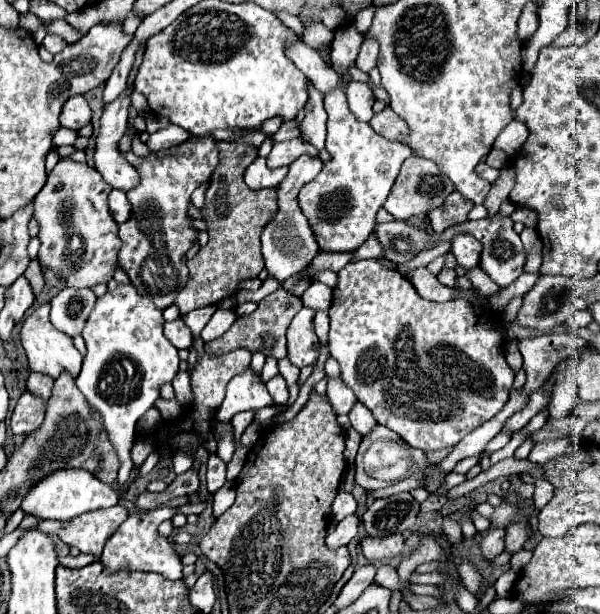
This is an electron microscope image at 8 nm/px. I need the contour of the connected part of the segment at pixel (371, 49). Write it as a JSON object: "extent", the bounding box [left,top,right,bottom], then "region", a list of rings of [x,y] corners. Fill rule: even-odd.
{"extent":[356,38,380,72],"region":[[[374,38],[364,40],[364,42],[362,42],[362,50],[360,50],[360,54],[358,54],[358,60],[356,60],[356,68],[364,70],[364,72],[370,72],[370,68],[376,66],[378,52],[380,52],[380,44],[378,44]]]}

